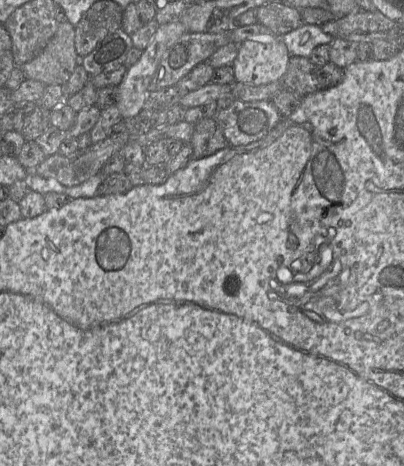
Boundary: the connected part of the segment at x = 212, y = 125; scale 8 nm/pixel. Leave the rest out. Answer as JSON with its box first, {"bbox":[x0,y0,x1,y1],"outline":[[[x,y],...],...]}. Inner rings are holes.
{"bbox":[190,118,229,159],"outline":[[[201,118],[194,124],[190,145],[193,148],[193,158],[198,159],[226,148],[229,143],[215,118]]]}

